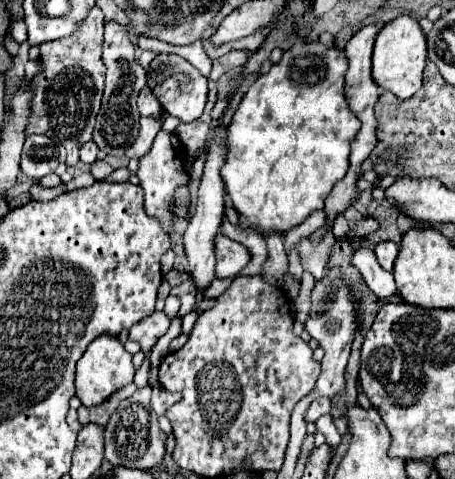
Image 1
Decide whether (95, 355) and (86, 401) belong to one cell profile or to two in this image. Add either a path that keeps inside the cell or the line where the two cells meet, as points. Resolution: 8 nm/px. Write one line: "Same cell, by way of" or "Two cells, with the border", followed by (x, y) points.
Same cell, by way of (86, 370)

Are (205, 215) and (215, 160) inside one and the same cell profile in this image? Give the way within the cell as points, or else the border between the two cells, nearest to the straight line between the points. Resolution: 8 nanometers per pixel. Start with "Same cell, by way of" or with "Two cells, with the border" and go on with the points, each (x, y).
Same cell, by way of (210, 188)

